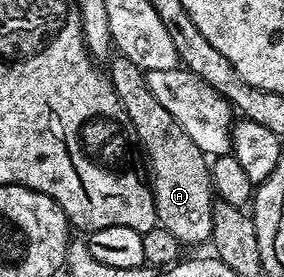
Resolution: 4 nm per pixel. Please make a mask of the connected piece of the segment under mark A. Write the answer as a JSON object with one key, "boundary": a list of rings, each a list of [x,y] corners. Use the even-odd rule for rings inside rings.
{"boundary":[[[116,54],[107,61],[106,71],[130,118],[135,139],[142,149],[155,198],[157,223],[170,230],[183,245],[209,241],[212,235],[214,203],[209,157],[198,150],[198,146],[194,146],[190,134],[186,134],[186,130],[182,130],[182,126],[174,122],[174,117],[154,99],[154,94],[150,94],[143,68],[134,66],[130,58]]]}

